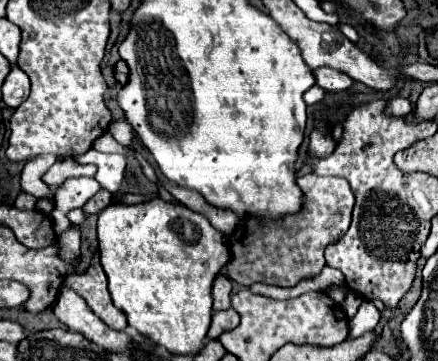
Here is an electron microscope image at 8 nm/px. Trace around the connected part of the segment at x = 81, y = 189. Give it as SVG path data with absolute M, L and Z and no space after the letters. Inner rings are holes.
M78 177L78 179L66 179L58 189L56 189L56 207L50 213L52 223L54 223L54 233L62 233L70 227L68 221L68 211L84 207L84 203L100 191L100 185L96 179L90 177Z

